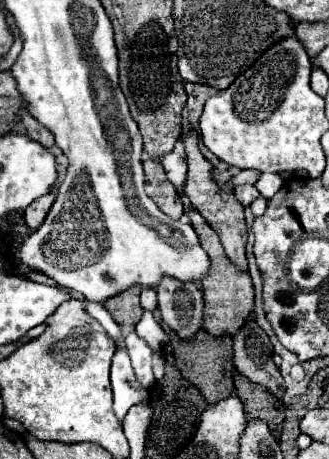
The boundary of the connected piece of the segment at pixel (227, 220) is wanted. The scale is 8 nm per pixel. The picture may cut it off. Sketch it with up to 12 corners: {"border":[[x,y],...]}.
{"border":[[183,129],[185,195],[247,271],[247,227],[231,189],[211,179],[197,133]]}

